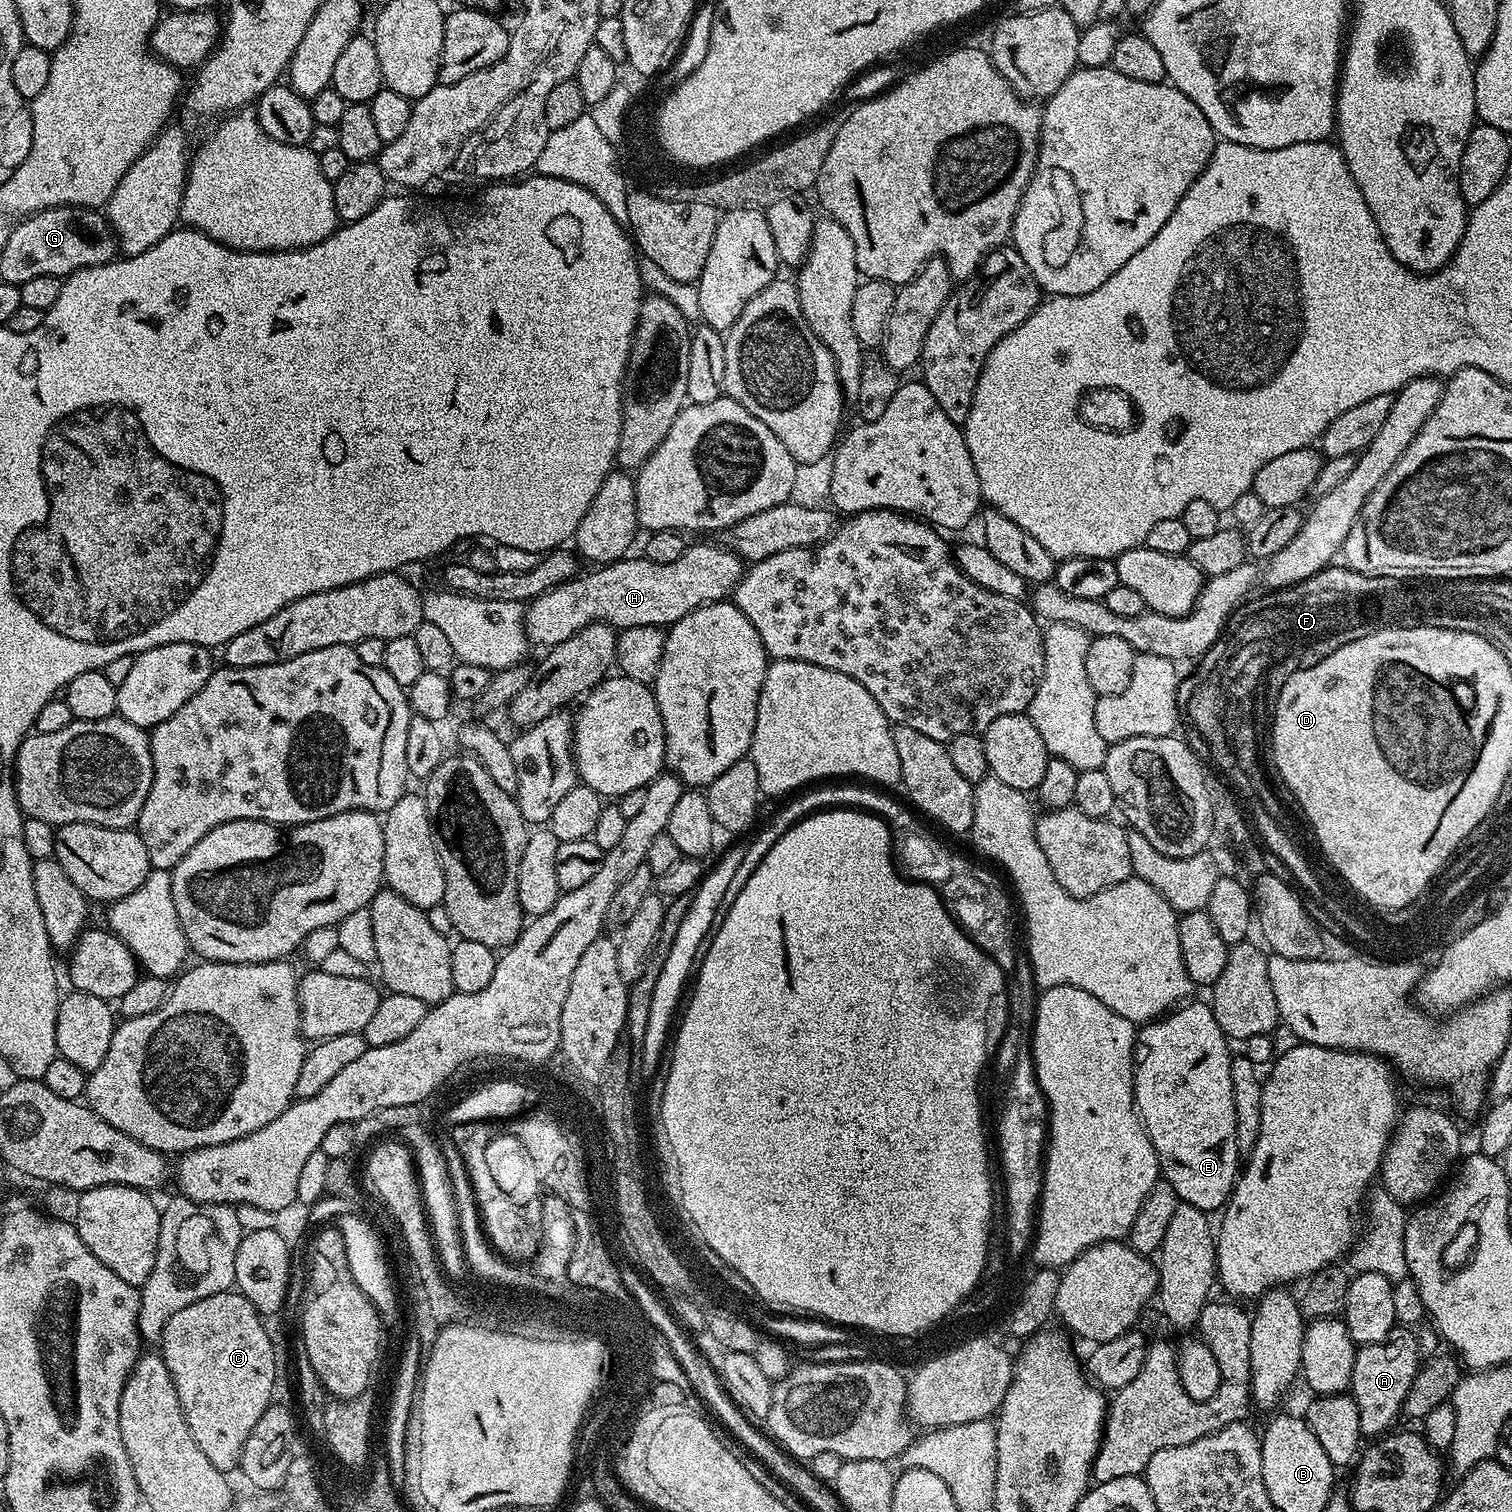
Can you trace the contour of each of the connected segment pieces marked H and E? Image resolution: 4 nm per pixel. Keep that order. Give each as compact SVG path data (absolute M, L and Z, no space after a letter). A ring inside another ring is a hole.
M689 543L685 547L682 558L678 558L678 562L650 562L649 560L643 558L637 558L637 560L632 560L633 558L625 558L622 560L616 560L613 564L605 564L603 566L597 567L595 570L588 570L588 572L583 576L583 574L577 574L568 580L565 584L559 584L558 587L550 589L549 592L543 592L539 598L531 601L524 608L524 633L528 635L529 641L533 645L544 644L545 649L553 648L558 642L566 642L566 638L570 638L574 634L578 634L578 630L582 630L586 626L591 624L608 624L610 627L617 630L621 628L629 628L630 626L671 626L678 623L682 618L686 618L686 614L690 614L694 610L698 610L702 606L707 604L715 604L717 602L723 601L725 598L731 597L736 590L737 582L744 577L746 571L745 561L741 560L736 553L731 552L729 548L721 546L719 543L716 544L692 544Z
M1181 1003L1137 1031L1132 1092L1136 1096L1140 1122L1156 1151L1162 1179L1174 1186L1174 1194L1178 1194L1181 1204L1189 1204L1212 1214L1215 1208L1216 1211L1223 1209L1228 1203L1242 1164L1236 1145L1234 1090L1230 1082L1233 1053L1228 1052L1230 1041L1218 1026L1211 1007L1207 1003L1188 1003Z

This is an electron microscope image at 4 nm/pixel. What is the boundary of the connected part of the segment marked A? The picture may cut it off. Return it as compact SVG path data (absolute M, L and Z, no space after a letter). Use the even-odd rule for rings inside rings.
M1408 1330L1401 1332L1401 1336L1393 1335L1380 1344L1361 1344L1356 1349L1350 1395L1358 1406L1361 1433L1372 1436L1368 1438L1383 1437L1393 1427L1391 1424L1401 1419L1406 1394L1410 1394L1410 1386L1422 1367L1415 1335Z

